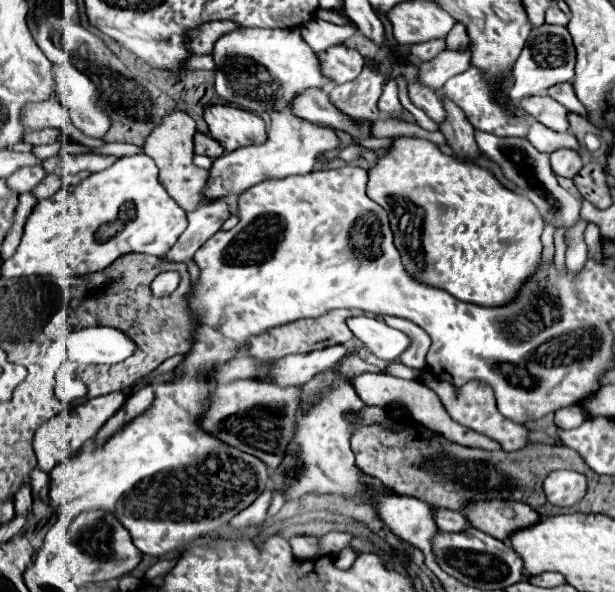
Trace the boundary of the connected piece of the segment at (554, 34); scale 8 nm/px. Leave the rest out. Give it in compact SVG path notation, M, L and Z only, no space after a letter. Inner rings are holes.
M548 23L534 27L530 31L530 39L528 39L526 47L522 49L522 53L514 65L514 73L512 73L514 83L508 89L510 101L518 103L518 99L524 99L530 95L542 95L552 85L572 81L574 65L576 65L576 51L574 51L574 43L572 43L572 37L566 27L548 25ZM534 53L536 53L536 59L534 59Z

